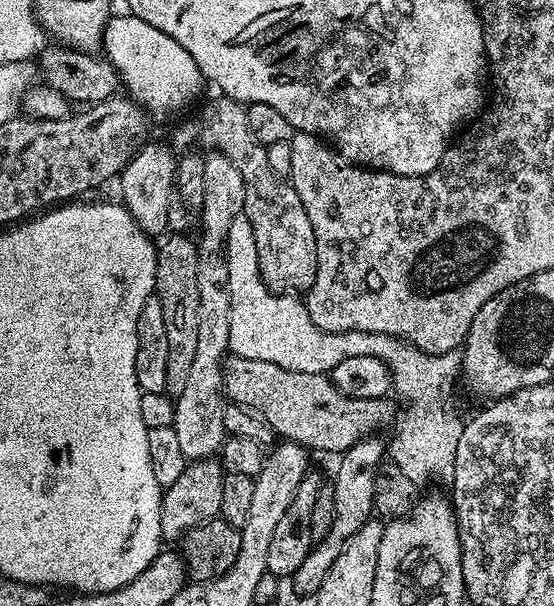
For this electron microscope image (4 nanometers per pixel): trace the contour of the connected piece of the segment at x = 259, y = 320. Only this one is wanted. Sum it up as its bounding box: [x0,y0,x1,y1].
[225,216,463,484]

